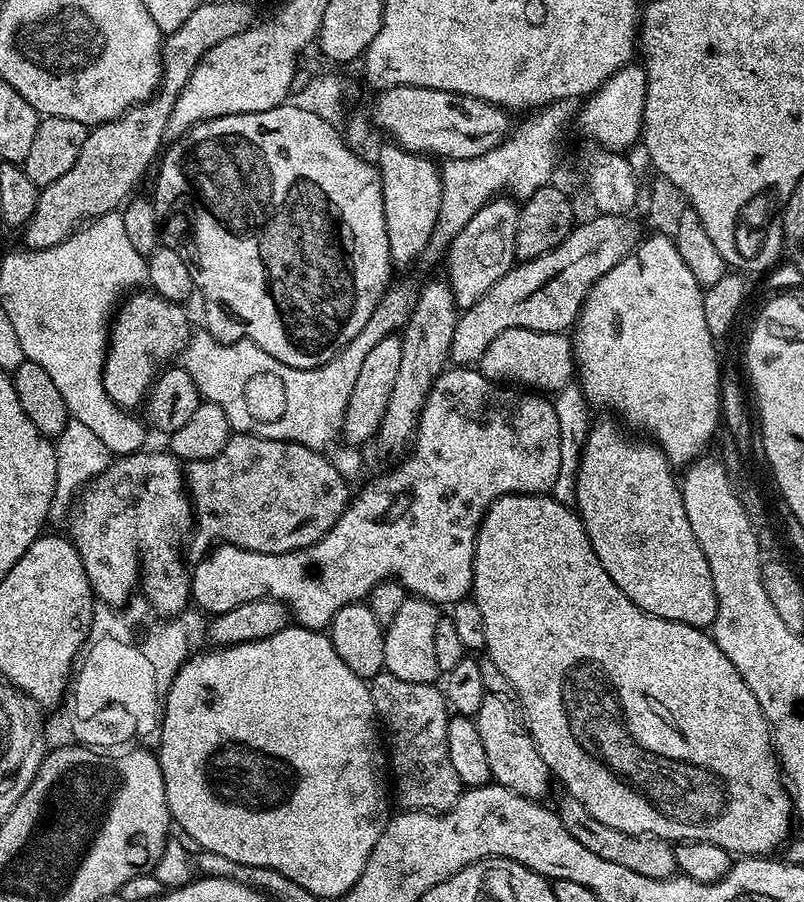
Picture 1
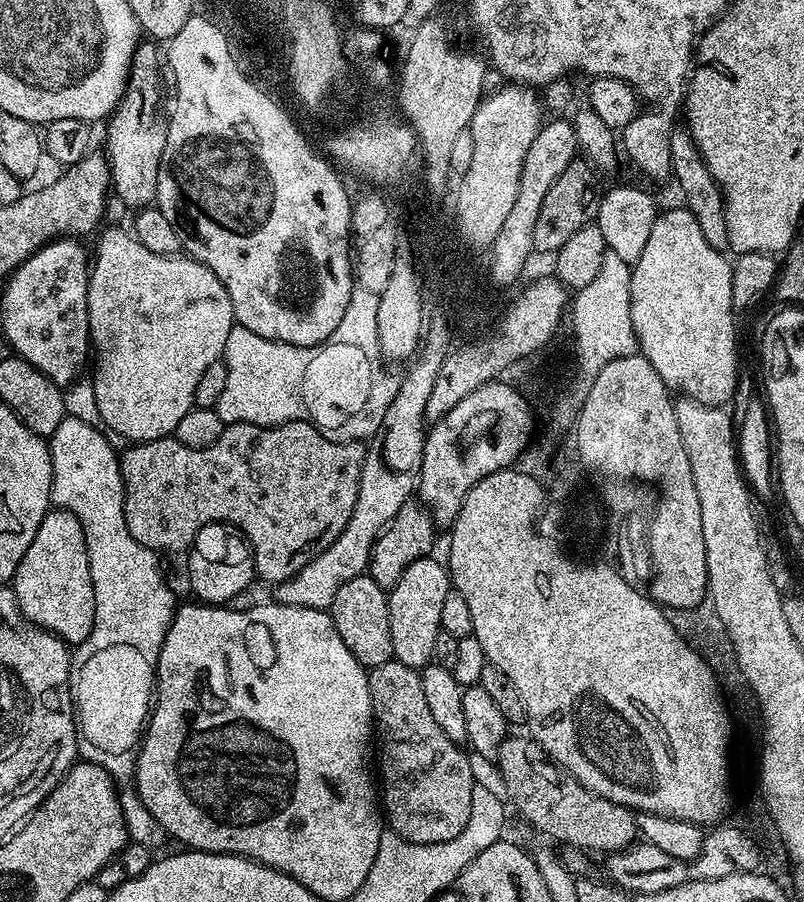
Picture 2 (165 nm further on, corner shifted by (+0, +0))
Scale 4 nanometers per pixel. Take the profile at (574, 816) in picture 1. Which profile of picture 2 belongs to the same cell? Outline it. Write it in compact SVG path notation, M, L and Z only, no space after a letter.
M527 735L505 736L496 751L494 767L500 771L507 799L537 828L573 849L592 852L620 852L638 840L638 818L630 808L610 802L579 784L569 772L553 762L541 744Z

